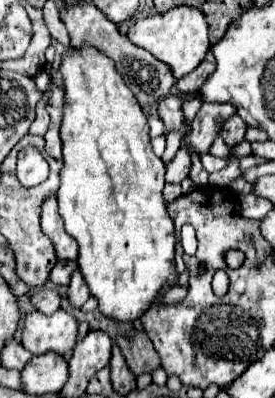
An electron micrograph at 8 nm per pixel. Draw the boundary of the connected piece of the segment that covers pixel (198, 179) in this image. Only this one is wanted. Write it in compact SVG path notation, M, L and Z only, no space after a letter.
M192 150L189 152L192 158L192 167L188 177L196 187L204 187L208 184L209 174L203 168L199 155Z

